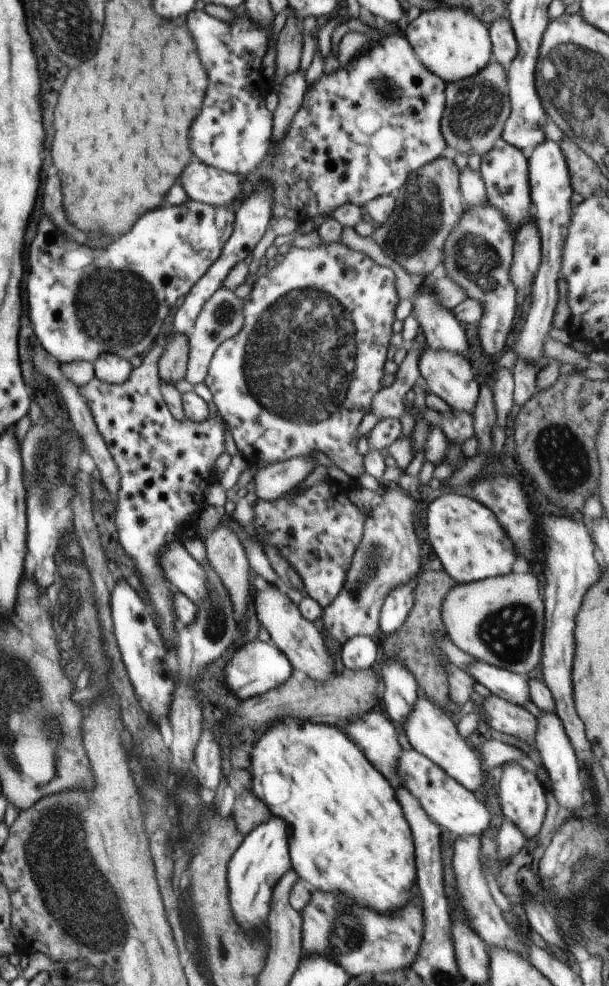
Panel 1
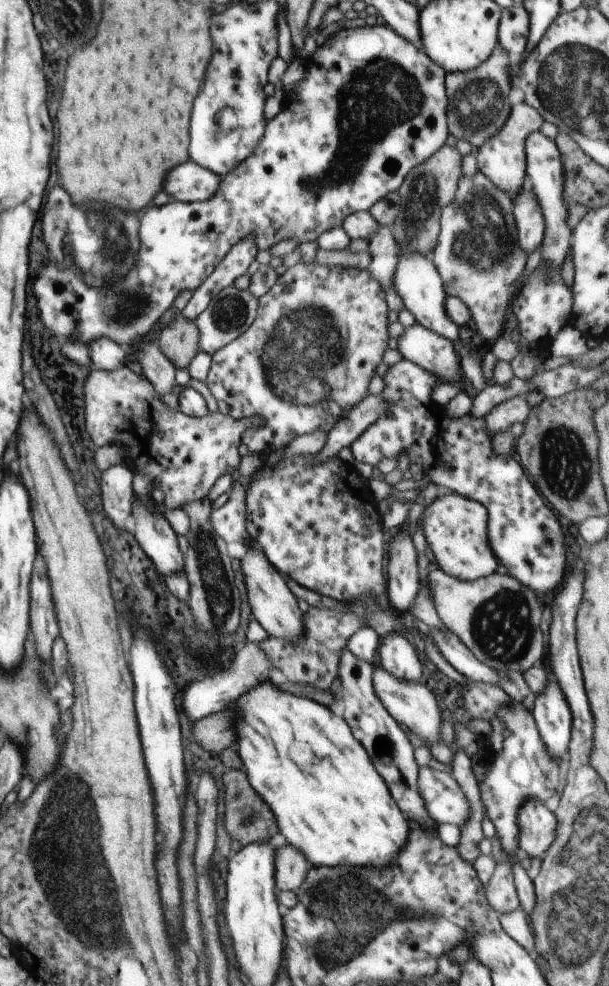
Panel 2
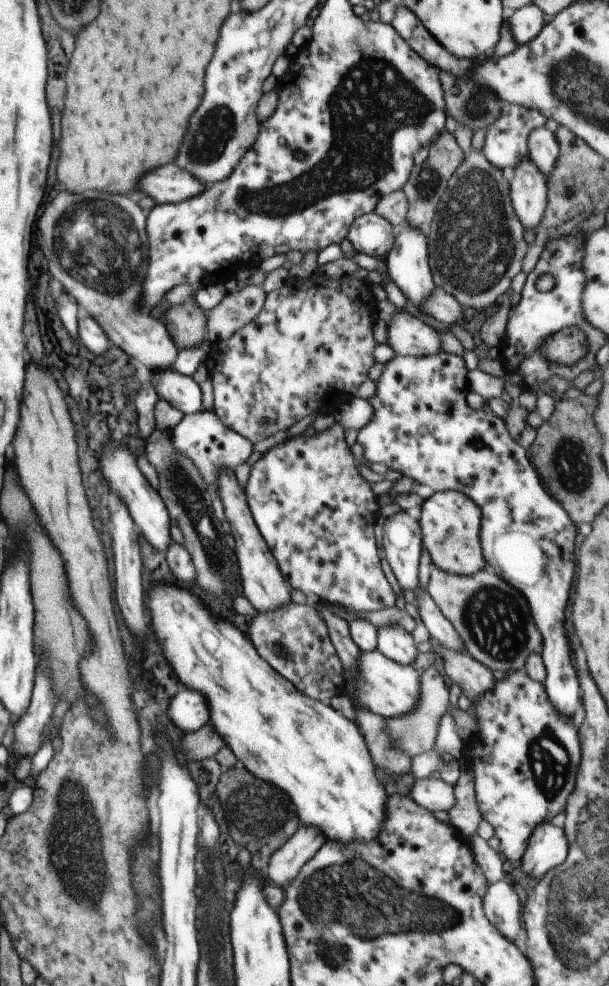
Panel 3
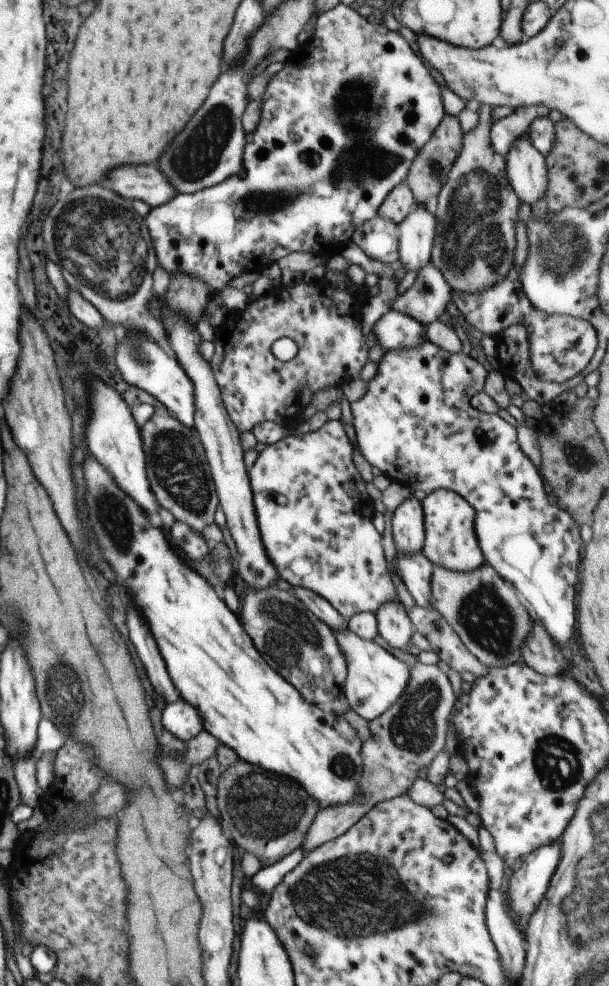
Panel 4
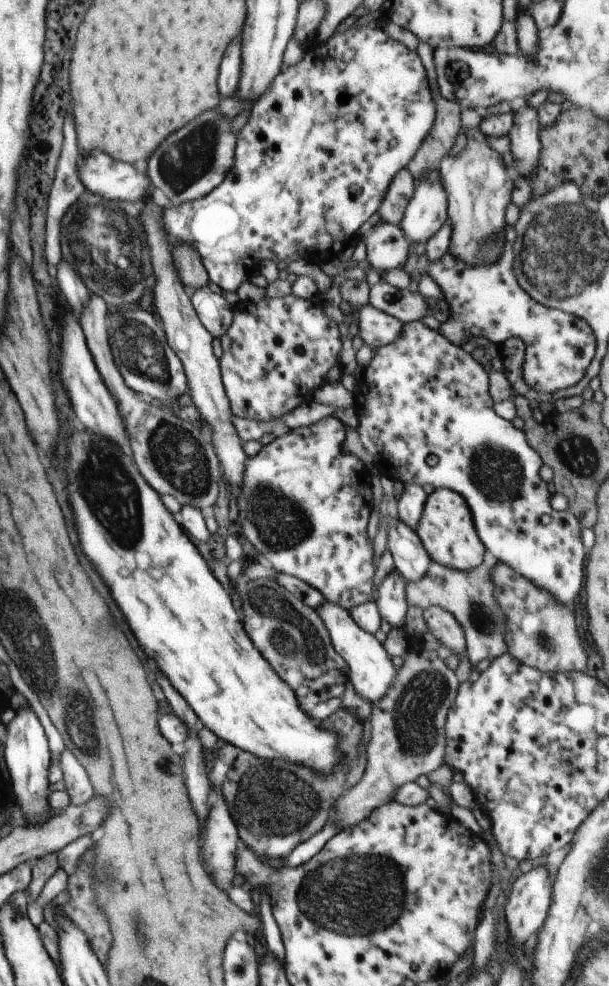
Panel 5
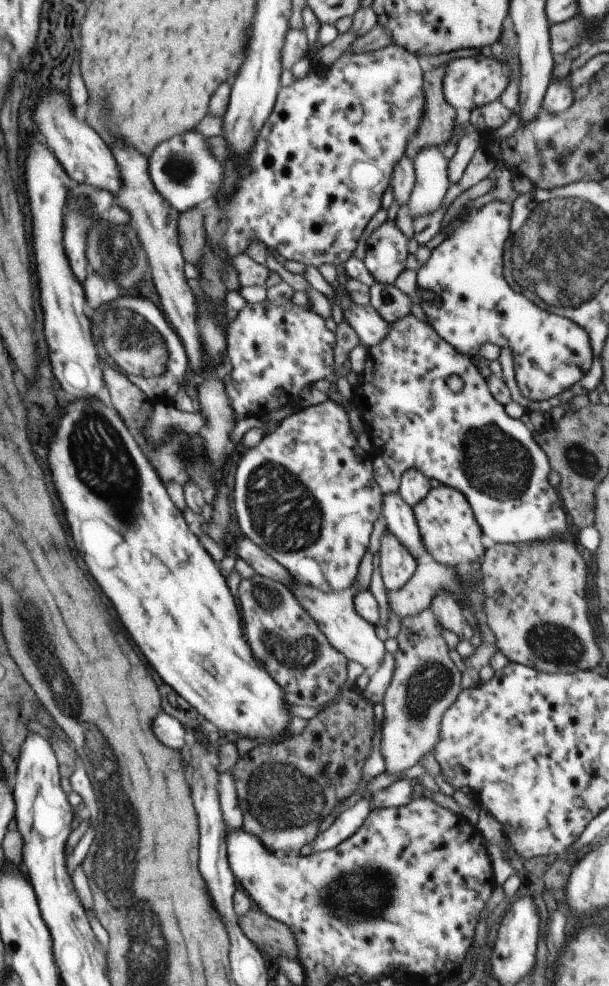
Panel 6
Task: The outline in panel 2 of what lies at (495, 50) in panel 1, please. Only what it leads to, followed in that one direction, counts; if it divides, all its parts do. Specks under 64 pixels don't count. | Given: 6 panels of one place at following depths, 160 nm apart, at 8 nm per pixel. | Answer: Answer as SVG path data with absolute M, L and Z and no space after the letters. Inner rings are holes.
M522 4L501 8L498 44L508 52L511 66L518 66L526 50L530 18Z

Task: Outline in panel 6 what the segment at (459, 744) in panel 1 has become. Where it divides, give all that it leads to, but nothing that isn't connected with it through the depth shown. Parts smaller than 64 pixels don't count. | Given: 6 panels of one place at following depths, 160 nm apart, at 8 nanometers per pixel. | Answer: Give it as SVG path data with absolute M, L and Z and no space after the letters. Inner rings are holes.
M367 551L358 567L358 576L354 584L343 591L324 592L322 589L296 583L290 590L302 608L316 621L320 630L326 635L330 644L349 661L356 661L364 667L364 671L371 673L380 666L384 655L384 641L376 635L375 626L362 618L355 609L353 598L358 591L369 590L373 573L373 554Z

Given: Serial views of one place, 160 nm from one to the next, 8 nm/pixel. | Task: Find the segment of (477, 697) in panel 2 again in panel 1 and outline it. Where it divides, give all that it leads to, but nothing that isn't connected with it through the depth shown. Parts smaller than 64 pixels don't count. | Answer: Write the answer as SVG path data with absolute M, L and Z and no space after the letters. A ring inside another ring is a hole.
M498 695L478 698L478 702L490 727L534 744L537 718L528 709L508 702Z

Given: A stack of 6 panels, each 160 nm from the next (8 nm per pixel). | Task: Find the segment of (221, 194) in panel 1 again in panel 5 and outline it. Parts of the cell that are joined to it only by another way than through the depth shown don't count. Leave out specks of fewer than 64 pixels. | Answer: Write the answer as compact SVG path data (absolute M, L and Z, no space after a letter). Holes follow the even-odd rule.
M92 150L88 160L82 160L78 172L82 184L88 186L93 195L103 199L132 202L150 200L153 188L149 178L140 174L132 164L110 160L102 150Z

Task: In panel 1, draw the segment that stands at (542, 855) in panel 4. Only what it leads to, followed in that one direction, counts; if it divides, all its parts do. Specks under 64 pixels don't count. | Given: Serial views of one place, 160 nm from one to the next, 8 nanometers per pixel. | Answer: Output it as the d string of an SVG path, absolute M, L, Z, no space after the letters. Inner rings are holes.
M509 762L501 766L500 790L496 796L502 817L515 824L527 840L538 837L546 816L546 792L538 781L534 770L527 769L517 762Z

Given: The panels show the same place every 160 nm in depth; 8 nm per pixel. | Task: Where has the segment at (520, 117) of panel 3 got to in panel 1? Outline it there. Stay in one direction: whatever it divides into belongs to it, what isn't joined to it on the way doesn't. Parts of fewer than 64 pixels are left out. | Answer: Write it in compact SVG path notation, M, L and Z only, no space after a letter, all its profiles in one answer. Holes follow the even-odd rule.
M500 137L496 140L494 148L481 156L479 173L482 175L487 190L487 200L492 206L504 212L514 231L523 222L528 222L534 217L530 198L527 156L524 156L519 148L508 144Z

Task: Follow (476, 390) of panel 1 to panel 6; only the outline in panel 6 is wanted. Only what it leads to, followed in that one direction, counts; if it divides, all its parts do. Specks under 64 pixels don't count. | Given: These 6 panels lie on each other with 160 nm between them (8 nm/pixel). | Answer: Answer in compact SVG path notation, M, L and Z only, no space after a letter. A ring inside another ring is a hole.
M345 288L335 289L335 299L343 312L343 320L354 329L366 348L378 344L386 336L388 325L381 314L370 305L356 304Z

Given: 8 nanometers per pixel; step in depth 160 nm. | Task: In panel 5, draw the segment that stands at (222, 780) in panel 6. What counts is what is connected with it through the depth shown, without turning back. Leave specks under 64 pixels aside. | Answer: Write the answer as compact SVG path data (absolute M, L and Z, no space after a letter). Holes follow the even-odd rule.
M220 788L216 790L216 802L212 806L202 838L204 864L214 884L218 884L222 890L232 887L232 879L236 874L235 850L239 834Z

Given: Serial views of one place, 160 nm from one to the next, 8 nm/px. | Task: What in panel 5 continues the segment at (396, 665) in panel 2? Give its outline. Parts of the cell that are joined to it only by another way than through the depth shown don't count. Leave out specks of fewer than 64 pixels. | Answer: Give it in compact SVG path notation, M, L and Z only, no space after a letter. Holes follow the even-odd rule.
M396 568L383 579L375 601L381 618L389 622L393 628L400 629L406 616L407 600L405 586L407 580Z

